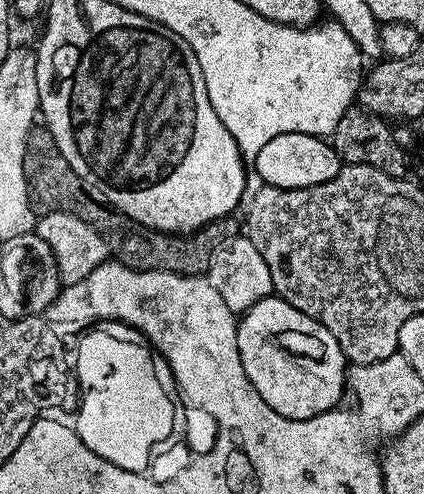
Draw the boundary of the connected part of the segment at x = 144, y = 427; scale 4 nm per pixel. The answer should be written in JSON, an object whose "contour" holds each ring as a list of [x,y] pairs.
{"contour":[[[90,328],[78,342],[76,386],[82,389],[76,429],[80,440],[96,456],[133,474],[149,471],[154,447],[164,440],[176,417],[176,387],[166,374],[166,361],[145,341],[129,342],[106,330]]]}

